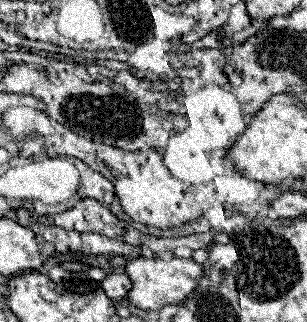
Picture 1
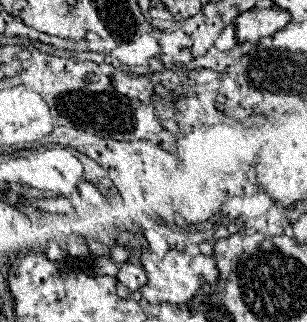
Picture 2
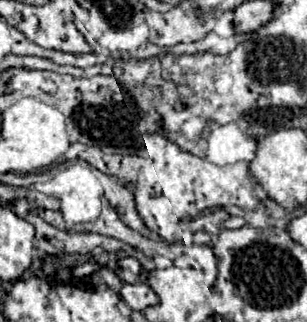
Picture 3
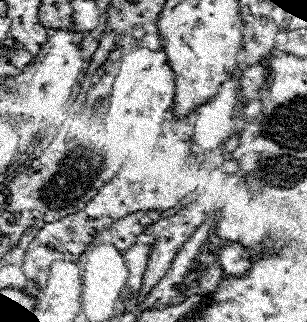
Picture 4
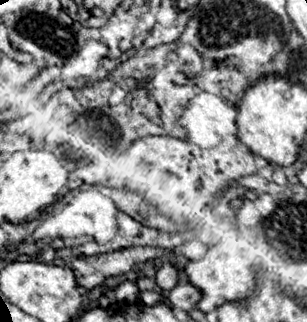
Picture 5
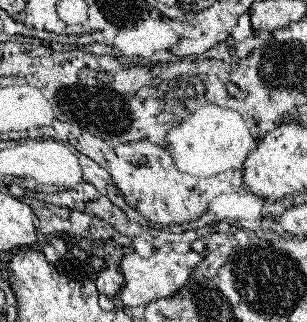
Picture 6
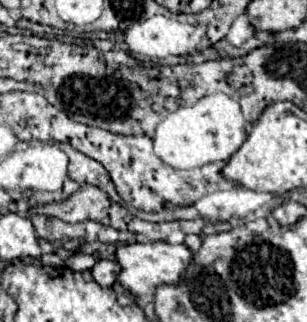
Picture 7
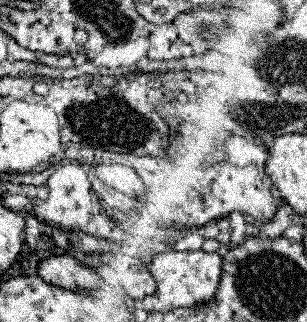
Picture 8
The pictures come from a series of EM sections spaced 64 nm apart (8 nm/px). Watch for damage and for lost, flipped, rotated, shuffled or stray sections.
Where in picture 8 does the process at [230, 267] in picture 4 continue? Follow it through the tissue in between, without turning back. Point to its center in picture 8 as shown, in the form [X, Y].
[137, 284]

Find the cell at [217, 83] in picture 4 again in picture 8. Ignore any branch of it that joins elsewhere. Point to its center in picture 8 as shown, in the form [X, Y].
[301, 168]

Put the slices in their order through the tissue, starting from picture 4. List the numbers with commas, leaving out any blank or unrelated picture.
4, 7, 1, 6, 2, 5, 3, 8

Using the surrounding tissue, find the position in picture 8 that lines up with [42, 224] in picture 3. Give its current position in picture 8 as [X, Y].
[32, 219]

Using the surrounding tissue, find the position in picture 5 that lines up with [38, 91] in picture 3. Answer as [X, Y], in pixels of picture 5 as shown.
[23, 145]

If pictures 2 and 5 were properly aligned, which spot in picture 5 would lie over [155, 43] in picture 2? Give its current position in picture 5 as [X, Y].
[100, 41]

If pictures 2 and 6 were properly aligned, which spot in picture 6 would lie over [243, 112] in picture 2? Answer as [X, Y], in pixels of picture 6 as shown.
[249, 110]

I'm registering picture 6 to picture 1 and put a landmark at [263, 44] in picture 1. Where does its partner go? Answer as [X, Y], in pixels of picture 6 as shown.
[269, 57]

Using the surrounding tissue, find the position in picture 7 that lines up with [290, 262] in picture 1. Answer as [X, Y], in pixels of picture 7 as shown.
[289, 275]

